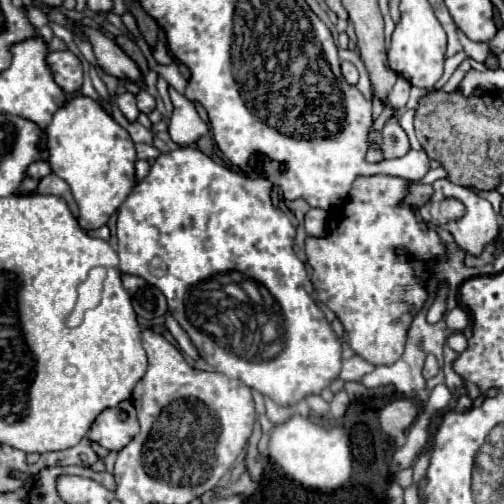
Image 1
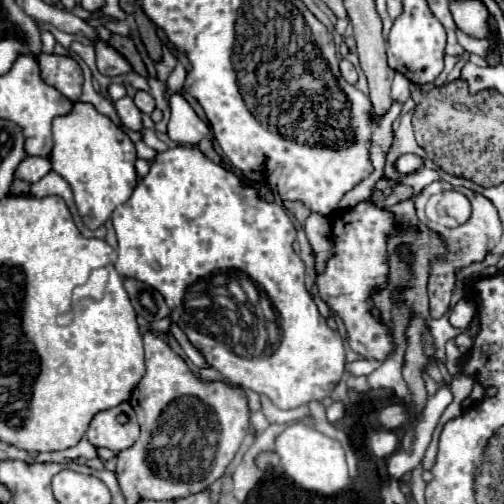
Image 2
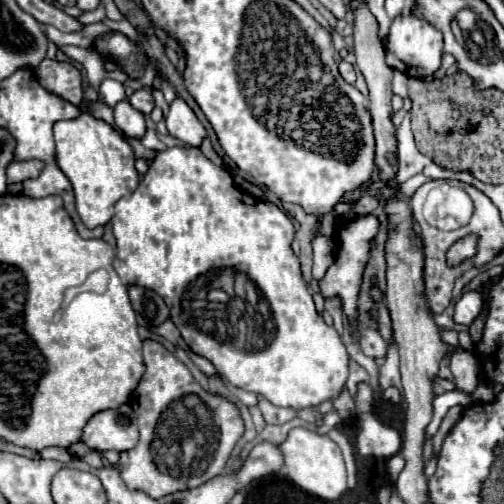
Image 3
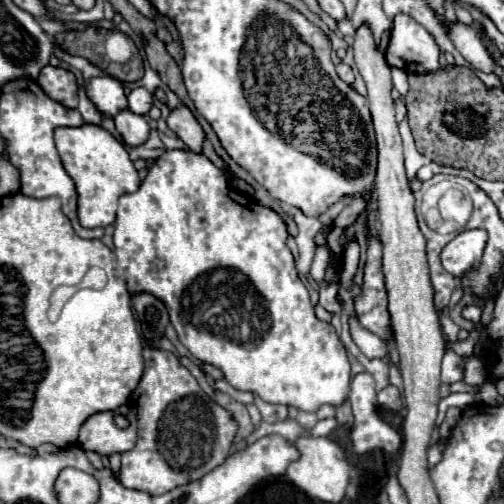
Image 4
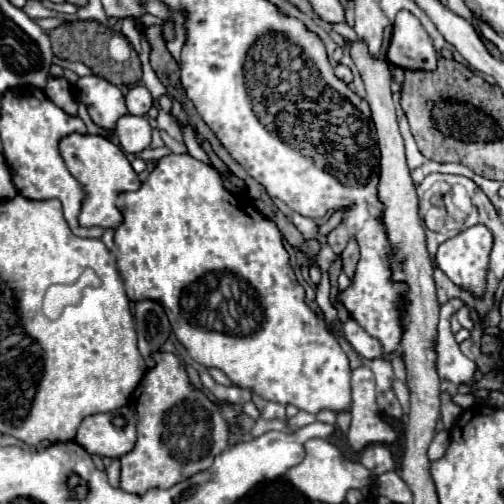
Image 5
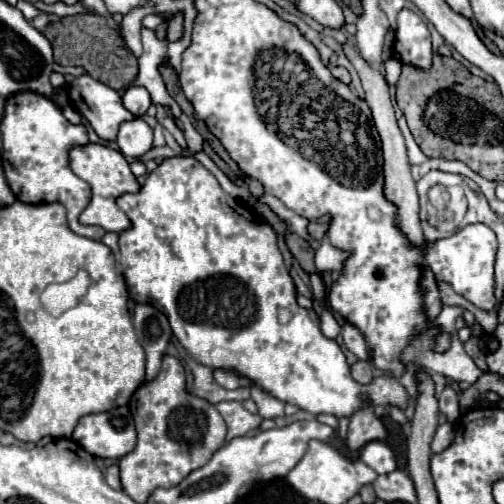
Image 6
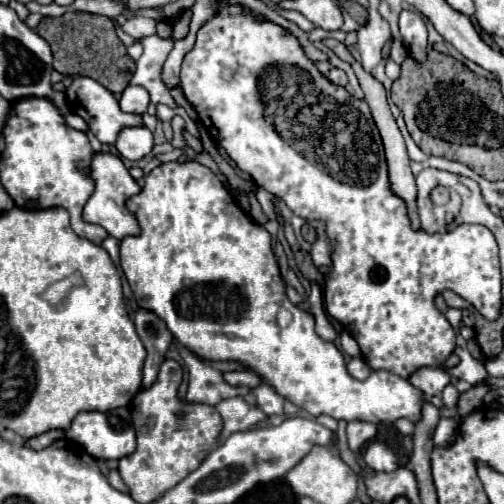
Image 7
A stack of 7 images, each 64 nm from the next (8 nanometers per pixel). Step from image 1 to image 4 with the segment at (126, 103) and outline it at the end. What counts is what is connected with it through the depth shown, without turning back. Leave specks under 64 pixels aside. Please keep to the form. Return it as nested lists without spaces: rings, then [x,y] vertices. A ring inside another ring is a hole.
[[[122,110],[120,114],[116,114],[114,122],[116,122],[118,134],[122,136],[124,146],[134,148],[134,146],[142,146],[148,140],[150,128],[148,128],[148,122],[144,120],[144,116],[132,114],[130,110]]]

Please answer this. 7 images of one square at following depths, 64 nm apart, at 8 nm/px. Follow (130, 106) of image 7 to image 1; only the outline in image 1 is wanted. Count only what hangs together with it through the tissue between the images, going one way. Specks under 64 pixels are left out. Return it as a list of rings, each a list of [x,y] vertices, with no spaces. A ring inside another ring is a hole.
[[[140,90],[138,94],[136,94],[136,104],[138,104],[138,110],[140,112],[144,112],[144,114],[150,114],[152,110],[154,110],[154,98],[146,92],[146,90]]]

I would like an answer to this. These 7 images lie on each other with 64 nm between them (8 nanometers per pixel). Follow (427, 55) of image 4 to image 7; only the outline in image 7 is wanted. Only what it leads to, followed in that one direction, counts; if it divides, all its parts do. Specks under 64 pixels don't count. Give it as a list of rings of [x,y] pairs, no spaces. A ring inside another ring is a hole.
[[[404,10],[400,14],[400,34],[410,48],[410,54],[418,62],[422,62],[426,58],[426,46],[428,46],[428,32],[422,14],[416,10]]]

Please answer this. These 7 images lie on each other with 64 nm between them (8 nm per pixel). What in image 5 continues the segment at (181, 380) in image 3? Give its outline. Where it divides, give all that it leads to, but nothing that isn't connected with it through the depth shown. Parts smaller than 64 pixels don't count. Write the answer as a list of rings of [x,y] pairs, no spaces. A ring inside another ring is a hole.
[[[156,352],[154,360],[156,368],[148,370],[132,398],[138,416],[138,442],[132,452],[120,458],[120,488],[138,496],[154,486],[172,488],[206,470],[228,448],[228,424],[220,408],[190,384],[180,360],[170,352]]]

